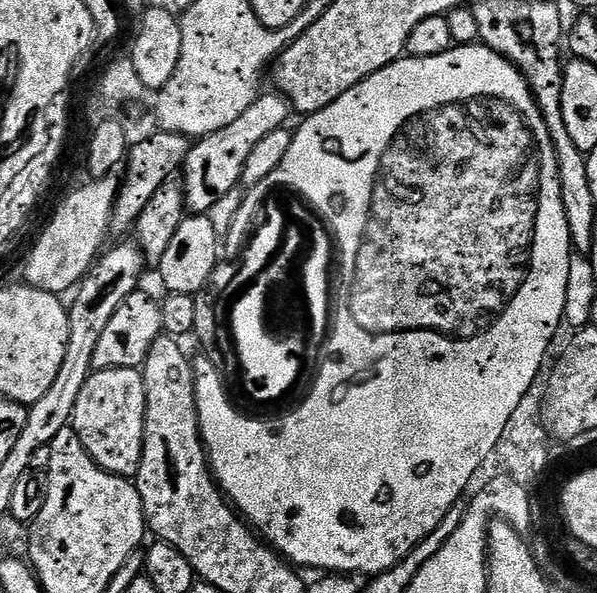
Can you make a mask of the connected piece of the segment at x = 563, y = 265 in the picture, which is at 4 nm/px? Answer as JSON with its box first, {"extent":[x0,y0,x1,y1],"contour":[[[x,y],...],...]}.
{"extent":[194,43,574,575],"contour":[[[477,43],[475,45],[456,45],[446,50],[442,55],[433,57],[410,57],[403,56],[394,64],[384,68],[383,73],[370,75],[367,81],[363,81],[357,88],[346,91],[344,96],[336,100],[334,105],[329,105],[326,111],[311,114],[310,119],[304,125],[304,129],[295,130],[294,144],[288,152],[288,160],[280,164],[276,177],[284,181],[294,183],[296,187],[303,189],[308,197],[319,205],[324,213],[328,214],[330,223],[338,227],[338,233],[354,233],[354,235],[339,235],[342,239],[356,239],[360,241],[360,247],[346,247],[343,245],[342,252],[348,253],[348,261],[352,261],[350,273],[343,273],[342,293],[338,304],[338,323],[335,325],[335,337],[332,338],[332,345],[316,357],[316,377],[308,381],[308,389],[300,389],[296,393],[296,405],[288,405],[288,409],[272,409],[272,413],[260,413],[256,417],[254,413],[254,423],[249,421],[239,421],[236,413],[224,405],[224,393],[220,393],[220,381],[216,381],[216,376],[220,374],[210,363],[208,358],[200,355],[195,358],[194,372],[196,375],[196,406],[198,407],[198,419],[200,420],[200,437],[204,440],[204,448],[208,454],[208,464],[212,470],[213,477],[220,487],[220,492],[228,498],[237,513],[252,526],[253,530],[263,540],[267,541],[281,557],[287,559],[293,566],[304,569],[329,569],[327,572],[332,575],[357,575],[356,573],[368,573],[375,575],[384,573],[390,567],[394,567],[465,496],[465,489],[470,480],[470,475],[485,468],[490,451],[494,451],[495,444],[502,436],[502,431],[506,428],[506,423],[512,422],[514,411],[518,408],[518,403],[529,391],[530,385],[538,380],[545,367],[544,357],[550,347],[551,340],[554,339],[555,332],[558,331],[560,321],[564,320],[564,308],[566,307],[566,279],[570,275],[570,263],[574,256],[572,240],[570,239],[570,227],[566,223],[566,211],[562,207],[562,191],[560,190],[560,172],[556,162],[556,148],[552,142],[552,136],[548,130],[547,123],[542,119],[542,111],[536,102],[536,96],[532,93],[532,88],[526,83],[526,79],[519,73],[515,65],[510,64],[502,55],[498,55],[489,45]]]}

